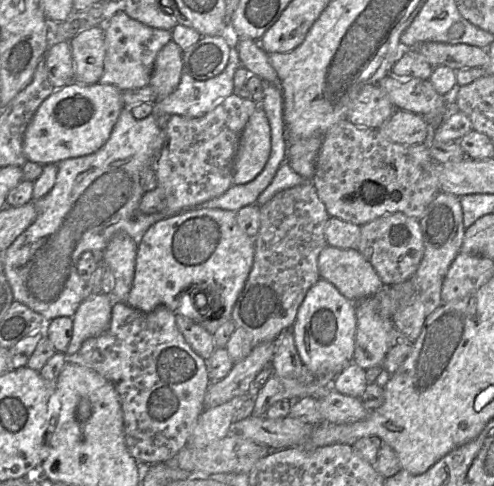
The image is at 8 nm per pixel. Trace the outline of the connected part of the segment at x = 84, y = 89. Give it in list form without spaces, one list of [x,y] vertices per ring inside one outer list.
[[[72,82],[56,89],[41,103],[25,131],[23,152],[27,161],[58,164],[98,151],[110,137],[124,106],[121,90],[112,85]]]

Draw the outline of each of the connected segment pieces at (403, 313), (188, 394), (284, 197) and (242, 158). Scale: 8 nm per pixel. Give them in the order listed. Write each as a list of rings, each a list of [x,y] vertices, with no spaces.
[[[440,191],[426,208],[419,223],[423,236],[424,254],[414,273],[415,280],[418,282],[418,292],[405,306],[400,306],[392,318],[393,326],[411,342],[419,337],[426,318],[442,304],[441,290],[444,278],[463,243],[466,229],[463,226],[459,197]]]
[[[117,301],[112,307],[112,317],[109,329],[103,334],[87,339],[80,350],[68,357],[68,362],[74,362],[93,369],[107,380],[112,382],[118,392],[124,417],[124,437],[130,454],[137,462],[158,463],[166,462],[174,457],[182,448],[187,446],[188,440],[195,428],[199,415],[204,411],[204,396],[211,383],[206,367],[206,360],[198,355],[179,331],[173,312],[164,306],[158,306],[151,312],[143,312],[128,305],[126,302]]]
[[[312,179],[277,193],[270,201],[259,207],[259,213],[260,229],[254,243],[253,265],[231,316],[236,327],[243,328],[251,335],[253,347],[262,342],[274,341],[283,330],[292,330],[298,309],[308,290],[321,278],[318,256],[328,245],[325,227],[330,217],[318,197]]]
[[[257,105],[240,137],[233,166],[233,185],[254,180],[264,169],[270,153],[270,125],[262,106]]]

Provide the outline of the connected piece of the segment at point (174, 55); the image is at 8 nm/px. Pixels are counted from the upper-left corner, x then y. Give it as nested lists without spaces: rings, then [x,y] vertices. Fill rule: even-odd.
[[[170,40],[156,57],[149,82],[157,100],[164,99],[177,88],[182,70],[182,50],[173,40]]]

